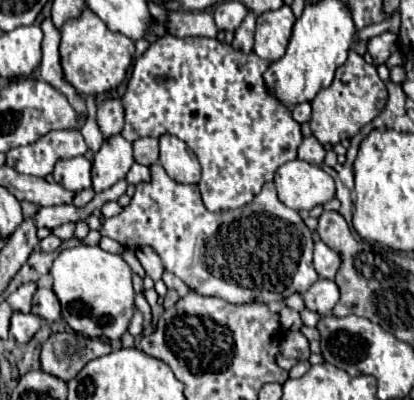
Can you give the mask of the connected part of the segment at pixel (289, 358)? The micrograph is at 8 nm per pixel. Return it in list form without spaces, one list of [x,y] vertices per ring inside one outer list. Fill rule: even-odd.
[[[301,330],[287,332],[281,342],[281,352],[277,354],[277,362],[281,364],[281,368],[291,370],[297,362],[309,360],[309,356],[311,356],[311,348],[309,348],[309,340],[303,336],[303,332]]]

